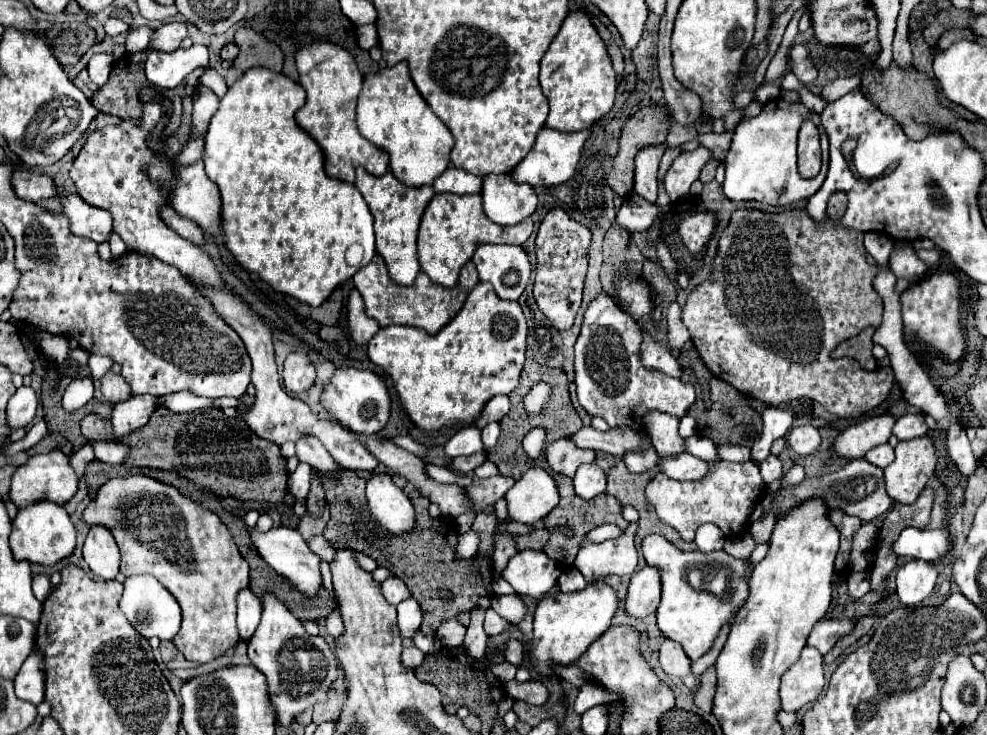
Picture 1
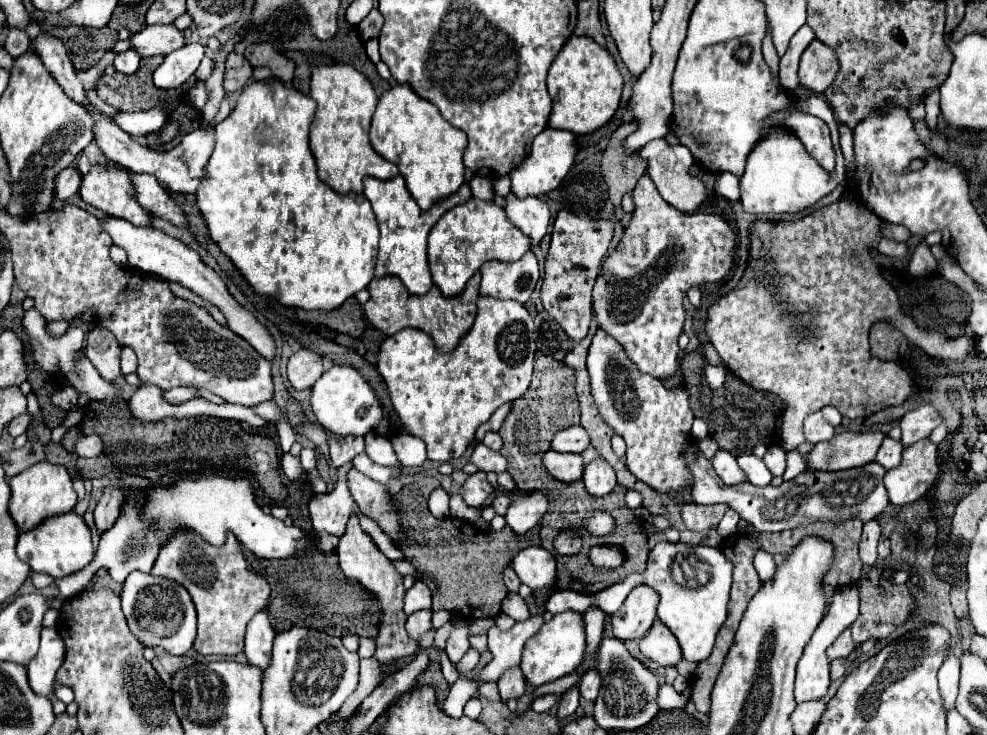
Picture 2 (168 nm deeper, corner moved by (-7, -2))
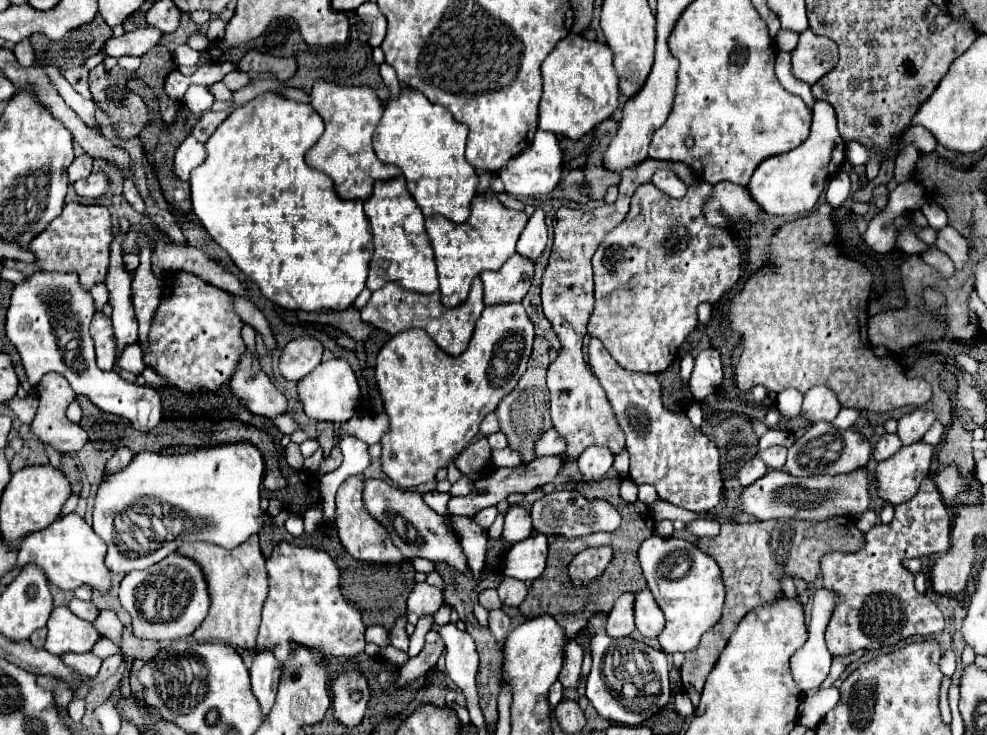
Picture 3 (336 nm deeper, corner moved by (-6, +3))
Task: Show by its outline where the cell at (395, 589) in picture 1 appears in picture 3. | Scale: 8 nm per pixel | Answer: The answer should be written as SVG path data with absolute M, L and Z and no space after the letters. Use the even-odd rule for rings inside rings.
M417 583L413 593L407 601L407 611L423 615L433 615L443 605L443 593L437 587L431 587L429 583Z

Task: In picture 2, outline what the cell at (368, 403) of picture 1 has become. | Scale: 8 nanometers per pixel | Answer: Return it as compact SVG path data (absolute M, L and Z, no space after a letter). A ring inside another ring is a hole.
M332 366L318 384L312 386L312 410L318 418L318 424L336 432L336 434L360 434L366 436L372 432L384 418L382 404L376 396L372 384L356 370L354 366Z

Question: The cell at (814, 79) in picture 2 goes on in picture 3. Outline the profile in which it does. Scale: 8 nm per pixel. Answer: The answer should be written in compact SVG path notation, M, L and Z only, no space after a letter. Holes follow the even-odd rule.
M811 29L799 33L799 43L791 53L791 73L813 85L837 63L837 45L829 37L819 37Z

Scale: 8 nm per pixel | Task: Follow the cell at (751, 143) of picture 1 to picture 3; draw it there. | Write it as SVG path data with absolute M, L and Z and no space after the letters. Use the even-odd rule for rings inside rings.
M825 101L815 103L811 135L795 149L765 159L753 173L747 185L751 197L769 215L799 215L811 211L825 189L827 177L835 175L845 159L845 141L837 133L837 119L833 107Z

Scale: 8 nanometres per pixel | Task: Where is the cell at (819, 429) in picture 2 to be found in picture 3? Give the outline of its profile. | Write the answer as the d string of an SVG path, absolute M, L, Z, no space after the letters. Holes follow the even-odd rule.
M817 385L817 387L811 387L807 393L805 393L805 399L803 399L803 407L801 407L801 415L809 421L809 423L815 423L815 421L833 421L833 417L839 413L841 405L833 393L831 387L825 387L825 385Z

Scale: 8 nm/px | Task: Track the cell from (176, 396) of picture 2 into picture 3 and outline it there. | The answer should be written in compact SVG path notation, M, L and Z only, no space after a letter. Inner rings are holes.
M35 271L15 285L7 309L7 337L19 351L25 367L21 387L31 393L49 371L63 375L71 389L89 397L101 411L125 417L139 431L153 431L161 421L159 393L147 385L129 383L115 371L101 371L95 363L89 323L95 315L93 297L85 291L73 273Z

